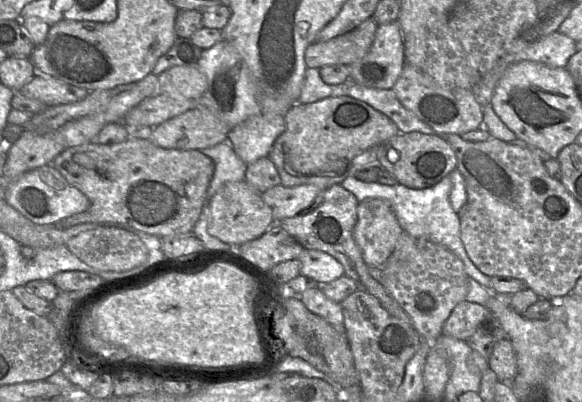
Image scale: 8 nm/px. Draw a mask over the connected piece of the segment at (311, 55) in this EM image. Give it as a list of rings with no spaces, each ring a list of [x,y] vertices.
[[[369,18],[354,30],[326,42],[315,42],[305,52],[307,68],[320,69],[329,65],[351,64],[362,59],[370,50],[378,24]]]

